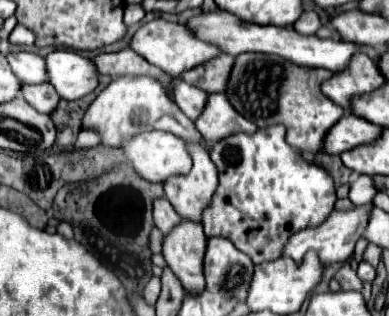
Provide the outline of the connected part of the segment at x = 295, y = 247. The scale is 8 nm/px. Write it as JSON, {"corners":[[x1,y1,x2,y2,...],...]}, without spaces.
{"corners":[[372,204,358,206,358,208,346,210,346,212,334,210,320,226,304,228,304,230,292,234,290,240,286,242,284,250,282,250,282,256,288,256,288,258,292,258,296,264,300,264,302,258,304,258,304,254,306,254,308,250,314,250,324,266,326,266,326,264,334,264,334,262,344,262,344,260,348,260,350,254,354,252,356,240,362,236,362,230,364,230,364,224,366,224,366,220,368,220,368,210,370,210,370,208,372,208]]}

